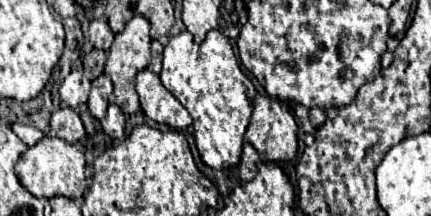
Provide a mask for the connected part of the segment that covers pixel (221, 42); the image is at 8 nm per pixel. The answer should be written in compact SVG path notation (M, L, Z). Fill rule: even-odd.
M210 30L202 44L196 44L190 32L172 36L164 50L160 80L194 118L196 148L204 164L216 170L236 166L242 156L244 132L252 116L256 88L240 70L228 38L218 30Z

